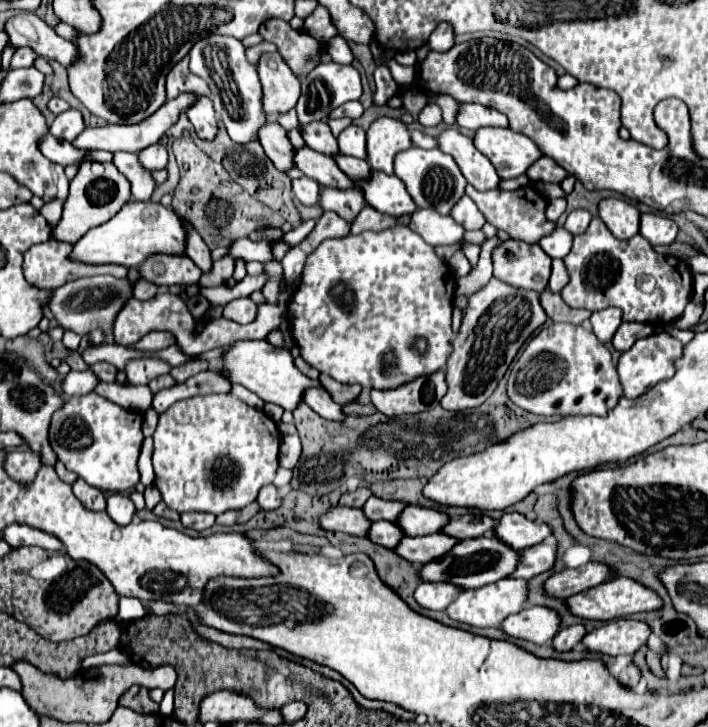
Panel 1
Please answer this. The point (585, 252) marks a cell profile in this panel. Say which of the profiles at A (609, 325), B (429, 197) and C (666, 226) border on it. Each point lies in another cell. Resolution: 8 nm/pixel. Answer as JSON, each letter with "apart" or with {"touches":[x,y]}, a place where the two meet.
{"A":{"touches":[612,306]},"B":"apart","C":{"touches":[646,239]}}

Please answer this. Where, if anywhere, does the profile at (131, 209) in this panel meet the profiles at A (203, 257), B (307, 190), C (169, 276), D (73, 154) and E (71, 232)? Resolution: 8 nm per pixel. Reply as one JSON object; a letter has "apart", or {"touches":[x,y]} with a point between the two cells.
{"A":{"touches":[186,238]},"B":"apart","C":{"touches":[162,254]},"D":"apart","E":{"touches":[103,222]}}

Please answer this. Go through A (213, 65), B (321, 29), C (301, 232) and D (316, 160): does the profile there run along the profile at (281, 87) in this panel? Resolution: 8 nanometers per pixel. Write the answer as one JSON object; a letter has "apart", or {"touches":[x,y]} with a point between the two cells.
{"A":{"touches":[261,93]},"B":"apart","C":"apart","D":"apart"}

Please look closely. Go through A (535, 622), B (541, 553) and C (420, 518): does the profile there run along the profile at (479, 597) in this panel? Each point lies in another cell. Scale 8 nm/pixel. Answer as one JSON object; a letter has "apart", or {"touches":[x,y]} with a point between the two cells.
{"A":{"touches":[513,613]},"B":{"touches":[518,578]},"C":"apart"}

